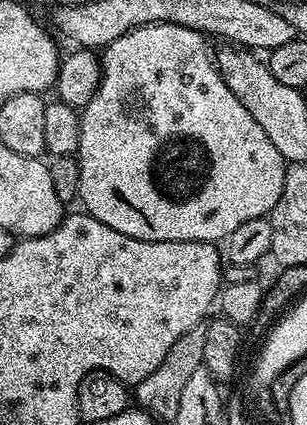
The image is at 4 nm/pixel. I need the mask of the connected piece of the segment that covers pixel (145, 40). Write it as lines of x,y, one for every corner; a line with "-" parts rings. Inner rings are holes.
153,22
137,26
135,30
124,32
118,40
112,40
101,51
102,79
92,96
92,100
81,111
80,144
77,159
80,168
80,188
78,198
83,202
85,213
100,220
100,224
108,224
108,228
116,228
116,232
124,232
124,236
132,236
136,240
152,240
153,242
213,242
221,243
229,239
240,224
248,220
256,220
269,215
274,209
276,200
280,200
284,180
286,179
286,159
276,152
276,144
264,136
264,128
248,116
248,108
232,96
228,84
220,76
215,59
206,55
207,39
199,31
184,28
171,22

